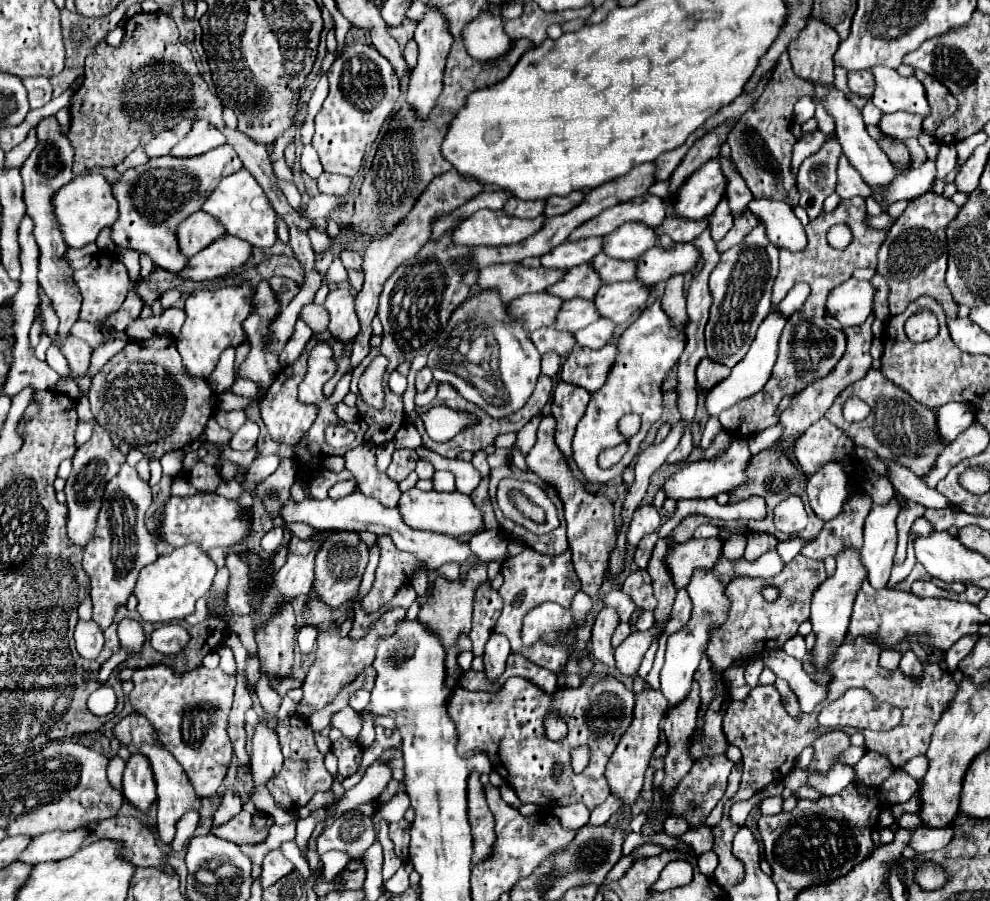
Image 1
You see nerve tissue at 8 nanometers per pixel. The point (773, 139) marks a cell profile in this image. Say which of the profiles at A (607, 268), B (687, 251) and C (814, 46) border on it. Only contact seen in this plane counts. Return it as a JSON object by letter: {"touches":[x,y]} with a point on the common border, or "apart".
{"A":"apart","B":"apart","C":{"touches":[794,71]}}

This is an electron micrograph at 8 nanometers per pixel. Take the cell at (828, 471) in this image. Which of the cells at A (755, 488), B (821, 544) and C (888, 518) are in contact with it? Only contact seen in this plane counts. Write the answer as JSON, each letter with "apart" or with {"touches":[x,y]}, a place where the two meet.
{"A":{"touches":[805,487]},"B":{"touches":[840,511]},"C":"apart"}

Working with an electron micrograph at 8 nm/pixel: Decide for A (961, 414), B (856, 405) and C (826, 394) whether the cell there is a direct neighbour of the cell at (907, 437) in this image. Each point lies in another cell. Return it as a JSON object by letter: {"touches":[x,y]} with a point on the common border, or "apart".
{"A":{"touches":[937,430]},"B":{"touches":[861,401]},"C":{"touches":[844,389]}}

